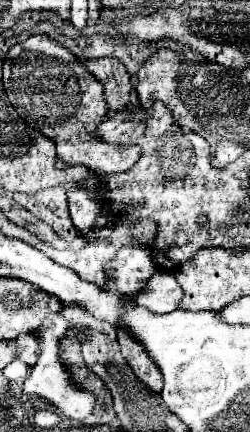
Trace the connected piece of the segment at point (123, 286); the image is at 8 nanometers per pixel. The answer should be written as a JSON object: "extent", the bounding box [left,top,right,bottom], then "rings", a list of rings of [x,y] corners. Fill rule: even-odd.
{"extent":[106,248,156,294],"rings":[[[120,248],[118,254],[106,262],[110,282],[120,294],[136,294],[156,272],[150,248]]]}

